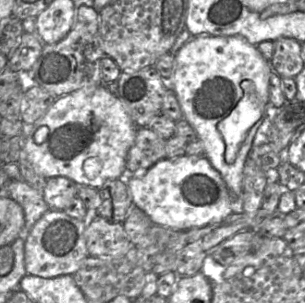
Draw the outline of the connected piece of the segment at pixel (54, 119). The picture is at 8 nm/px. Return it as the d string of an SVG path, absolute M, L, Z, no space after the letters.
M104 85L77 90L58 97L42 118L31 126L24 126L22 156L46 179L66 177L78 186L99 190L105 182L126 176L127 155L135 141L137 129L119 98Z

